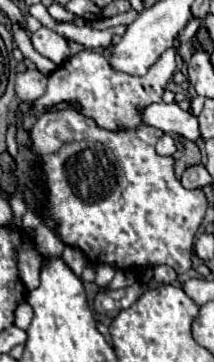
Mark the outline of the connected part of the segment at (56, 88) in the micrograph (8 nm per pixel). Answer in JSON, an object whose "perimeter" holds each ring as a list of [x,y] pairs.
{"perimeter":[[[169,47],[169,51],[165,51],[165,55],[157,59],[157,63],[153,63],[147,75],[135,77],[135,75],[127,75],[127,73],[119,73],[111,69],[107,57],[103,57],[101,53],[83,49],[75,53],[73,57],[69,57],[63,65],[57,67],[57,71],[49,75],[47,91],[41,99],[35,101],[35,107],[37,111],[43,113],[47,107],[55,103],[75,101],[81,107],[81,113],[95,119],[97,125],[103,129],[115,131],[121,127],[139,127],[141,117],[137,113],[137,107],[145,107],[149,103],[161,101],[163,91],[175,73],[175,55],[177,55],[177,49]]]}

